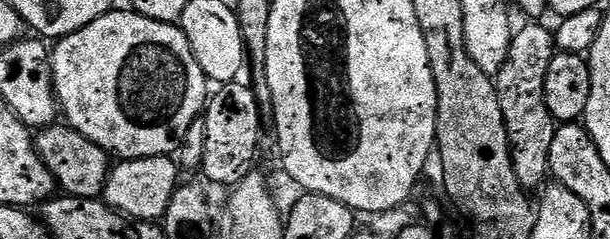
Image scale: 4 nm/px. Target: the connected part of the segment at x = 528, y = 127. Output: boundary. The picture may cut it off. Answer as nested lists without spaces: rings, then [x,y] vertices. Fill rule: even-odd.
[[[542,22],[526,23],[530,24],[511,35],[508,58],[504,58],[504,66],[498,71],[496,83],[516,178],[523,188],[533,190],[541,189],[547,183],[550,171],[550,151],[556,121],[544,98],[544,78],[548,78],[548,66],[556,54],[556,45],[554,32],[546,29]]]

